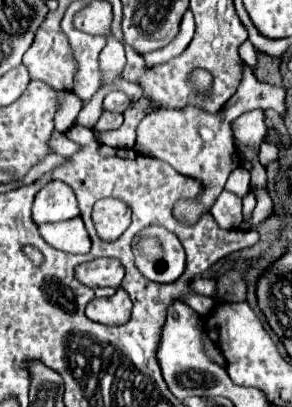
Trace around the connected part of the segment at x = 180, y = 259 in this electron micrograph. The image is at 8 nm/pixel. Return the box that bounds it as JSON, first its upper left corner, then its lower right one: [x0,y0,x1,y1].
[132,226,186,282]

